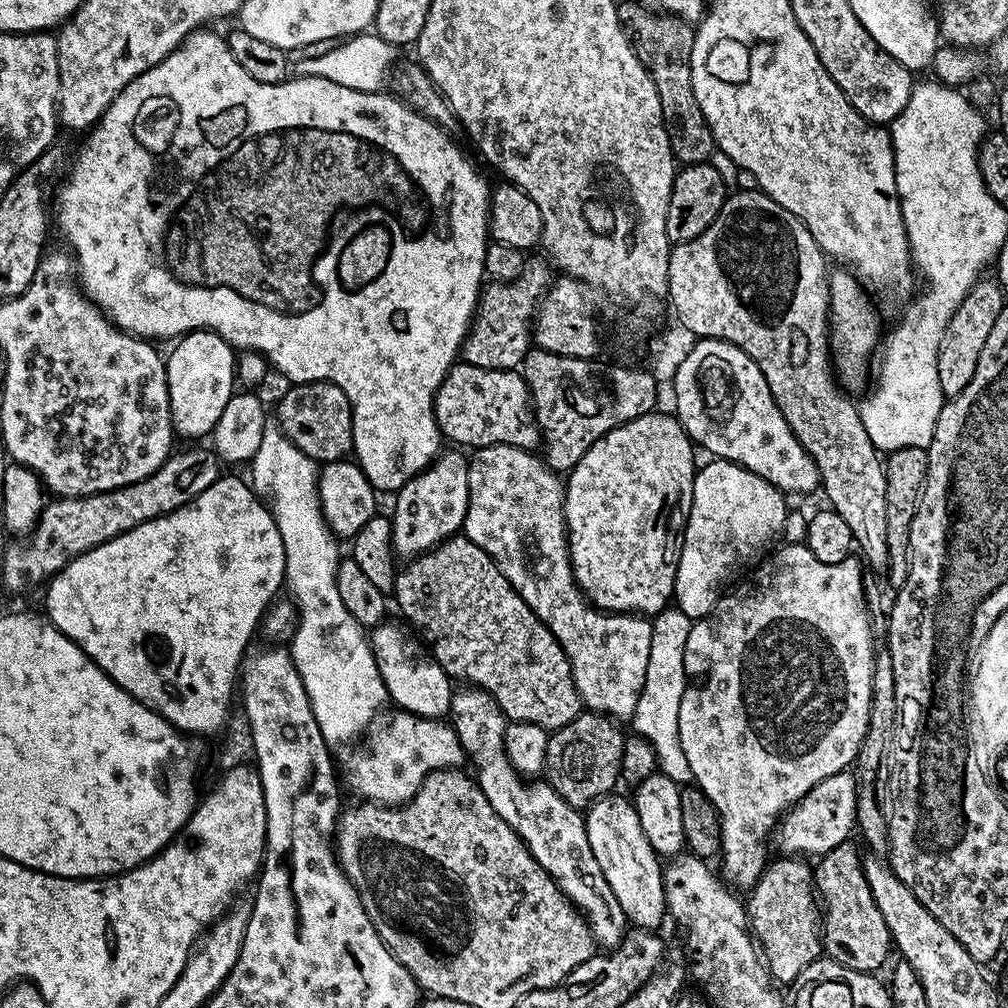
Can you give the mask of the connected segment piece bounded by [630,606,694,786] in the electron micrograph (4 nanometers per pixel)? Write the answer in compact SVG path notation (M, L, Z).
M675 606L663 608L651 617L652 637L650 638L650 663L646 666L646 686L638 698L638 706L630 721L631 731L646 738L654 746L659 771L676 785L688 786L693 783L690 762L682 751L682 738L678 738L678 706L682 706L682 694L688 684L684 655L686 638L694 621Z

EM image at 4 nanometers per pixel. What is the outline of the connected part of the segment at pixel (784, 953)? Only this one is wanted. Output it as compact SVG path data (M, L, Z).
M804 858L773 859L765 867L758 882L747 893L746 911L748 913L748 927L762 953L764 967L769 976L780 986L791 986L810 966L810 962L821 959L822 956L822 912L818 907L818 893L814 887L814 868Z

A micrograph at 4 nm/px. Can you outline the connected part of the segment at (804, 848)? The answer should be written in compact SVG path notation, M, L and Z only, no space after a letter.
M848 770L818 782L818 786L807 792L793 808L789 808L779 821L774 840L780 843L784 851L781 853L819 858L834 850L834 846L845 843L851 837L848 835L857 827L856 788L857 777Z

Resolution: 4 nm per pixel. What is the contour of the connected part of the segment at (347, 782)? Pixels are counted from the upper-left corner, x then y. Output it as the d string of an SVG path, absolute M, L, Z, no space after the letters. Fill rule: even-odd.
M403 710L393 711L389 716L387 714L377 716L368 725L366 733L368 752L356 752L353 756L348 756L344 760L344 772L342 768L343 787L347 791L349 788L361 801L385 806L405 804L414 796L418 786L422 786L426 774L430 774L439 768L454 768L465 763L465 750L460 744L460 739L456 736L456 729L452 727L451 723L445 722L443 719L428 719L416 716L414 713Z

